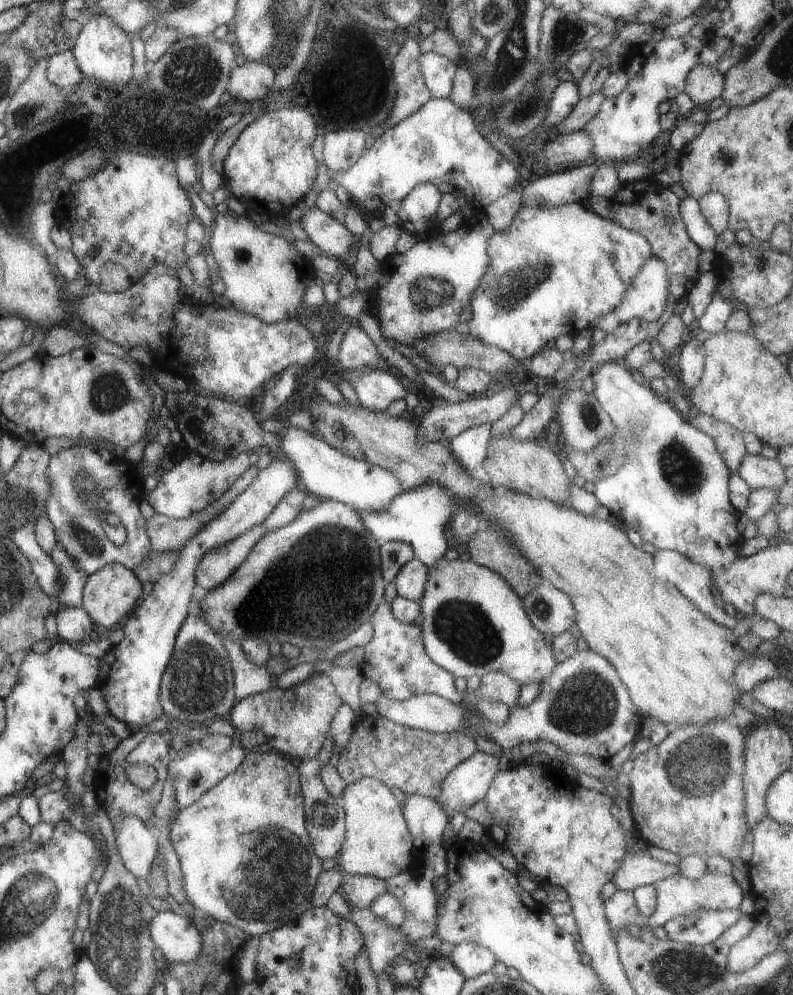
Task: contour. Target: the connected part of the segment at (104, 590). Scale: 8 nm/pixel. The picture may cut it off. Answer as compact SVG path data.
M107 564L86 579L79 607L94 624L110 630L118 627L130 615L141 596L142 585L133 570L119 564Z

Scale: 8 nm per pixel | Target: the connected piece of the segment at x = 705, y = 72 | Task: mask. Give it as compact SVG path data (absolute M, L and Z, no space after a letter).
M695 66L688 71L682 92L688 96L695 109L721 96L723 82L723 75L716 68Z

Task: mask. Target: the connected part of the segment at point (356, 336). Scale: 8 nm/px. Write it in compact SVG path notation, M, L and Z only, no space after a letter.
M351 324L345 334L338 349L338 362L343 369L358 368L359 366L369 369L389 370L386 362L376 350L376 346L355 324Z

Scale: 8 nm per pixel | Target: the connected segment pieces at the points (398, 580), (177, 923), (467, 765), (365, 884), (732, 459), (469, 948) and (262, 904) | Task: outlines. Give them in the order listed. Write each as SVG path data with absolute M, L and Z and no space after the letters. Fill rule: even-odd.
M415 558L401 566L395 578L393 586L399 597L419 602L423 596L423 588L427 578L428 568Z
M155 912L147 920L147 930L166 962L191 962L201 952L201 936L184 914Z
M478 750L443 778L439 794L433 800L443 808L448 819L481 801L498 772L497 764L498 758Z
M346 874L339 892L350 907L365 909L377 896L386 894L385 880L370 875Z
M699 413L691 420L690 424L711 438L723 464L729 468L732 475L735 475L741 460L746 456L741 431L732 428L729 424L713 420L711 416Z
M459 942L447 956L466 979L490 971L495 965L495 956L491 950L473 942Z
M266 748L247 752L231 774L196 802L179 809L171 823L169 840L177 856L185 900L203 917L225 922L250 937L275 930L312 908L313 888L322 872L322 862L313 855L307 838L298 773L290 761Z

